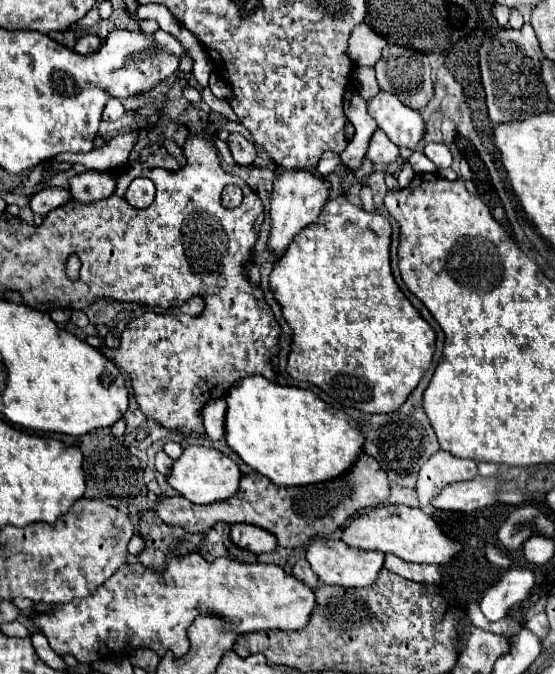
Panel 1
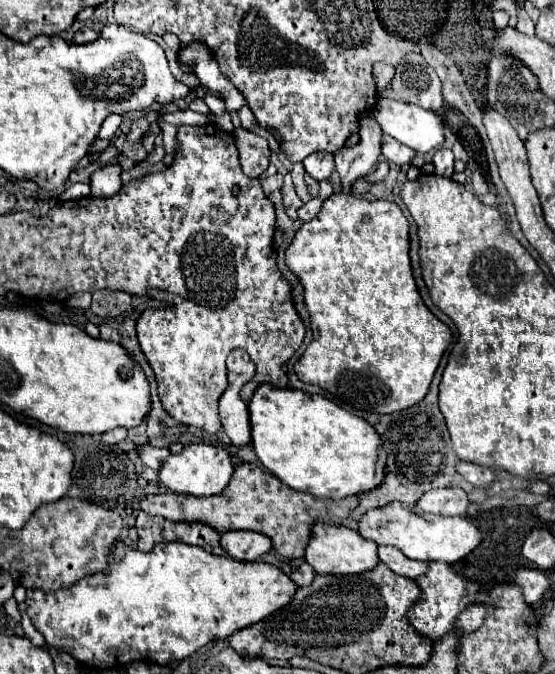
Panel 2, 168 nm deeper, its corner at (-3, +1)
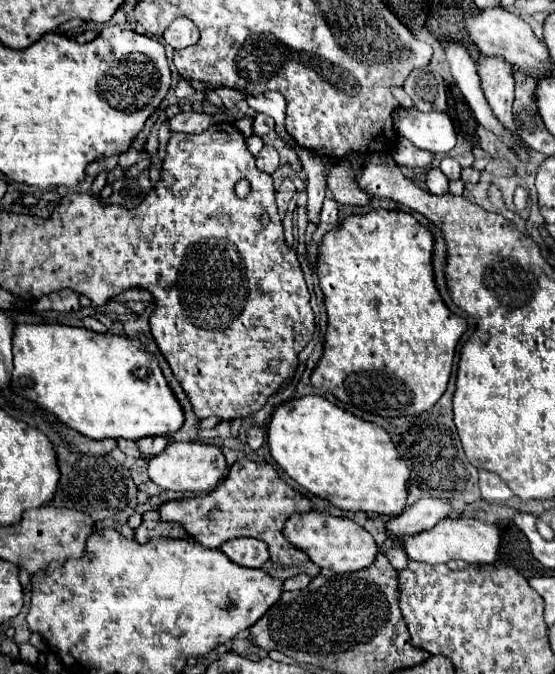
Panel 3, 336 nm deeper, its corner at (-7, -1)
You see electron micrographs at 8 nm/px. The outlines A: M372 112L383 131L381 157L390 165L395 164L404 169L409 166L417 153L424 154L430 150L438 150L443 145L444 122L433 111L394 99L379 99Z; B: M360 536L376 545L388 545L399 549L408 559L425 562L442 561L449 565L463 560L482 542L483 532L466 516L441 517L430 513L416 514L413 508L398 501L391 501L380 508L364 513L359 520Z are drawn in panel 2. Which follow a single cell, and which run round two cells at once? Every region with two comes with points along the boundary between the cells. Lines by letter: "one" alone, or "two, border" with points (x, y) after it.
A: two, border (383, 133), (386, 132), (416, 153)
B: one

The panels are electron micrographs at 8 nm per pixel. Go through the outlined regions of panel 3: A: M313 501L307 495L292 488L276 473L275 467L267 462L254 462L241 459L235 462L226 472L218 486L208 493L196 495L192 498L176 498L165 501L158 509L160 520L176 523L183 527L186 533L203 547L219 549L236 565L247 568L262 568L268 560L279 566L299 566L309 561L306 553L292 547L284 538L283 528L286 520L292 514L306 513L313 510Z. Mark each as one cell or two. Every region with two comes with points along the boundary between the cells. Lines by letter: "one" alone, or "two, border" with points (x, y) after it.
A: two, border (220, 547), (224, 542), (232, 538), (244, 536), (257, 538), (267, 547), (269, 559)

